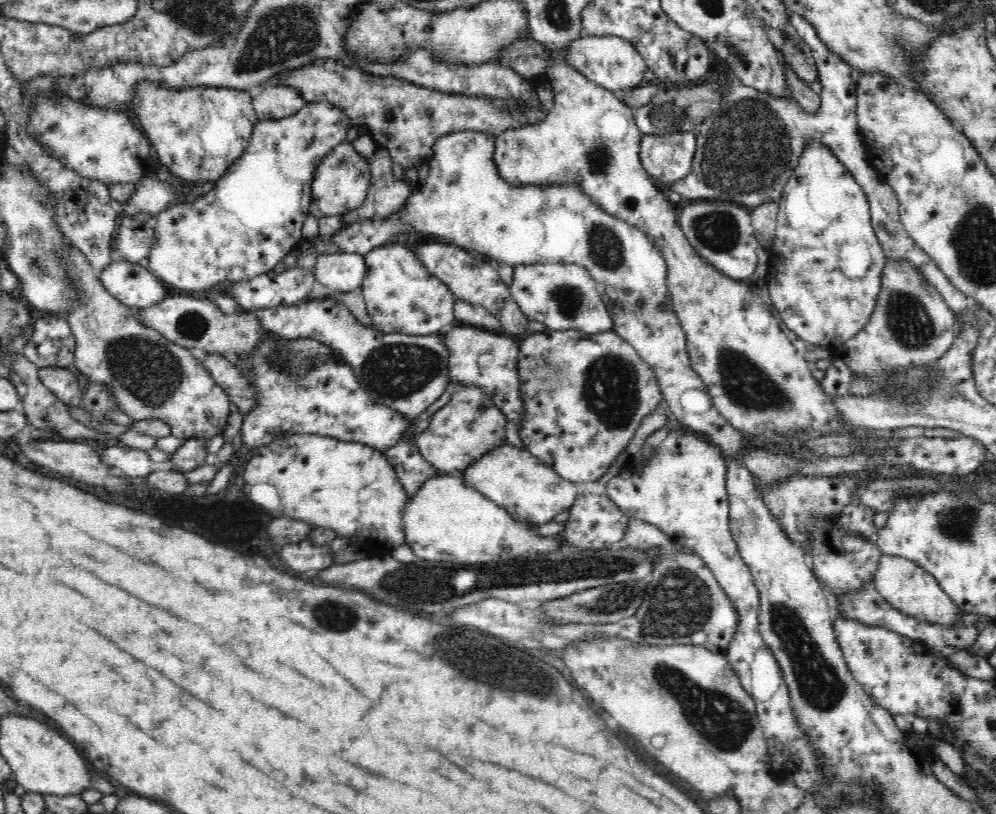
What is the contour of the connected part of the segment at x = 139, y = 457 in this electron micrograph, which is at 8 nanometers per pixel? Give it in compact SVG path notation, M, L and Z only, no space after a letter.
M125 445L108 446L102 449L101 461L111 468L116 468L119 474L130 477L147 477L158 466L150 460L146 451L134 449Z

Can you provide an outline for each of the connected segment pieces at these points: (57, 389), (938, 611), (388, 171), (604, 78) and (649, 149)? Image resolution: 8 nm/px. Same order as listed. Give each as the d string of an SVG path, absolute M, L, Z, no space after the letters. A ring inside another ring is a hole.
M44 367L38 369L38 377L69 408L82 402L82 381L73 368Z
M882 554L880 565L875 573L874 586L876 590L890 603L892 607L905 615L910 615L915 619L928 621L932 624L944 625L946 627L959 627L961 616L964 614L956 603L948 596L939 585L939 582L918 567L911 560L906 560L901 556L890 556Z
M377 147L371 164L371 183L360 208L340 215L342 225L376 217L398 214L412 194L405 180L394 177L392 158L384 147Z
M582 36L570 42L564 52L564 61L583 74L590 83L598 84L612 92L621 93L643 84L644 72L648 70L643 57L633 44L618 36Z
M676 132L670 136L643 134L639 151L646 172L666 191L670 184L682 180L692 171L696 133Z

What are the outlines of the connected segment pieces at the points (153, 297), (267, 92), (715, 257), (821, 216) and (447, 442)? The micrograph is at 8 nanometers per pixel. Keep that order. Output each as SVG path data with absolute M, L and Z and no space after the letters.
M114 259L98 277L115 300L134 310L160 304L170 296L170 288L139 263Z
M283 85L266 88L253 98L255 113L260 121L280 120L292 116L305 104L296 89Z
M694 201L682 208L677 224L698 254L722 274L740 282L754 274L760 246L750 209L732 203Z
M810 141L803 150L802 158L798 167L792 170L787 183L785 184L781 199L779 200L779 211L777 214L776 236L774 246L771 251L771 264L776 266L776 270L770 270L767 276L769 284L769 294L773 302L774 310L781 316L783 328L796 333L796 336L804 342L810 344L820 344L833 352L844 346L850 338L854 338L870 322L870 316L874 314L874 308L878 303L880 290L882 290L882 272L886 258L884 249L876 236L876 231L872 227L870 216L870 203L864 189L856 182L854 176L840 163L840 160L833 154L822 141Z
M458 384L454 386L448 403L433 414L428 428L416 436L418 450L424 460L440 472L461 474L482 455L505 442L507 421L506 415L491 401L487 392L473 384Z

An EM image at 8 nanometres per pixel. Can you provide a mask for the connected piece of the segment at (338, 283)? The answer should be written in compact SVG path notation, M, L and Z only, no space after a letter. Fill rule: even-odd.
M322 253L317 256L313 273L319 288L350 292L363 283L366 276L365 258L354 253Z

